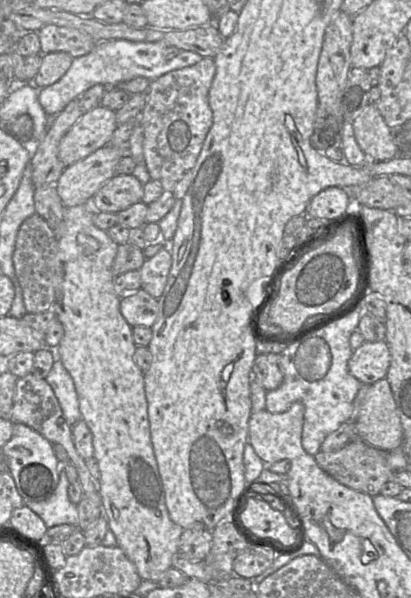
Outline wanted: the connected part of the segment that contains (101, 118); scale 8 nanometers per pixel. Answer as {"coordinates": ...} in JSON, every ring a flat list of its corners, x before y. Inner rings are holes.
{"coordinates":[[98,106,84,113,62,138,58,157,68,167,106,146,117,129,115,111]]}

